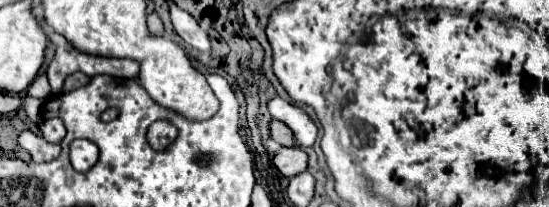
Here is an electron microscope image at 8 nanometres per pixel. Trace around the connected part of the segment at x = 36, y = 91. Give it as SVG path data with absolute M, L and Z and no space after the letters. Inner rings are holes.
M40 73L34 79L34 83L28 89L28 95L30 97L36 97L36 99L44 99L44 97L50 95L50 83L48 83L48 75L46 73Z

